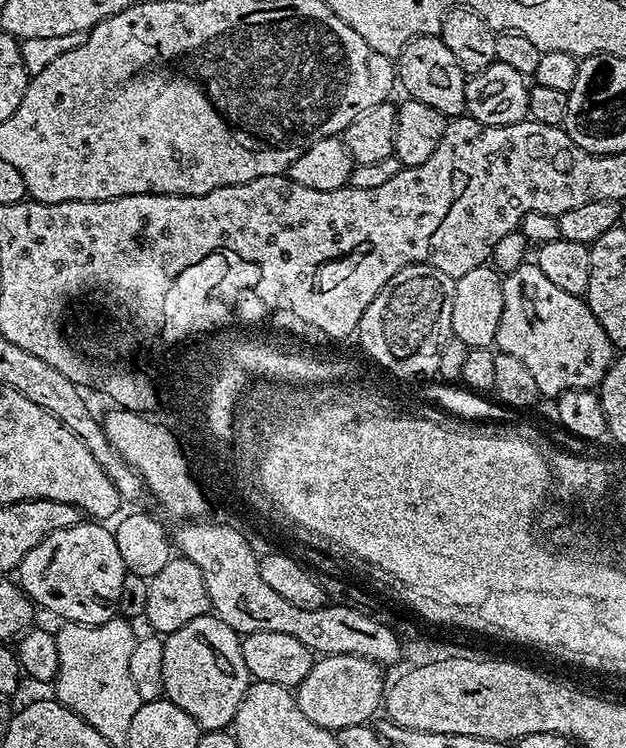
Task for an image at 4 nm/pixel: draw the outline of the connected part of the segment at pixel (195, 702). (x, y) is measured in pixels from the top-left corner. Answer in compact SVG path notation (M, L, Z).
M205 614L194 618L186 626L167 633L164 640L164 696L174 702L174 706L186 710L190 718L200 723L201 729L209 732L227 729L236 719L236 711L242 698L248 693L249 683L241 633L226 626L226 622L219 616Z

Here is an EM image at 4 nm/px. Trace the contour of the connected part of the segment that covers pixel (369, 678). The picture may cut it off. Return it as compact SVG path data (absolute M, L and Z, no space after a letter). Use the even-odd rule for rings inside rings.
M354 654L321 655L312 665L308 677L295 689L294 695L302 714L323 728L339 730L346 726L367 724L376 711L381 711L386 696L386 683L381 665Z

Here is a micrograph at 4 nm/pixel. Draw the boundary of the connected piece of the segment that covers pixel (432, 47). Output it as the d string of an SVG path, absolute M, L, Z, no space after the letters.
M439 35L415 36L402 49L398 57L398 84L408 91L411 99L426 102L426 106L438 110L445 118L465 115L468 80L462 66L458 66L458 58L454 58Z

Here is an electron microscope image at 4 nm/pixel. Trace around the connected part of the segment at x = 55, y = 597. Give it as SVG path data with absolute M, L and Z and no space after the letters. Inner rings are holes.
M81 522L70 526L66 530L58 530L50 534L26 558L22 558L18 569L18 583L23 588L28 599L33 605L45 608L56 616L61 616L61 621L73 624L101 624L113 619L120 607L122 582L126 569L122 562L122 554L118 554L118 542L113 529L100 522Z

